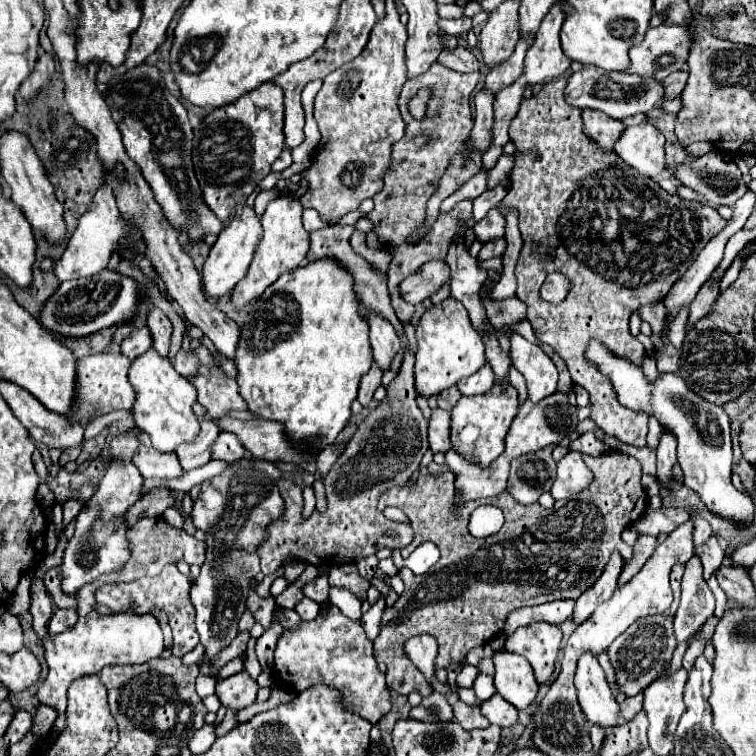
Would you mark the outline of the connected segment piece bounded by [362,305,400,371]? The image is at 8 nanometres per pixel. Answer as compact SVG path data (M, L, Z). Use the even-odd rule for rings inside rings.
M366 305L362 307L362 313L370 321L370 345L374 351L374 361L382 371L386 371L392 363L392 357L400 351L400 339L392 325L374 311L370 311Z

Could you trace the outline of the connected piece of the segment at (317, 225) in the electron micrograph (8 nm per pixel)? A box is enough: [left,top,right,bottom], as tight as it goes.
[302,208,327,233]

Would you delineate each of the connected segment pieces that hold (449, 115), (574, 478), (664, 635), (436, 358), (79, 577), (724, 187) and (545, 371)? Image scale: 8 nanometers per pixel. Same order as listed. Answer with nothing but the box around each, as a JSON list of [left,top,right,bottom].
[[366,61,478,323],[550,451,592,499],[608,565,684,697],[416,299,488,395],[60,427,144,598],[676,149,748,209],[510,333,558,403]]

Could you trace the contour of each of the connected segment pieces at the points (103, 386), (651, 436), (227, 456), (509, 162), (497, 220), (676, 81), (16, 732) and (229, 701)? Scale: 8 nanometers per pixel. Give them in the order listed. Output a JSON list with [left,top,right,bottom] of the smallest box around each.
[[70,353,136,425],[648,415,662,449],[212,433,246,461],[488,155,515,189],[474,209,506,243],[664,71,688,99],[4,709,32,745],[216,671,258,709]]

